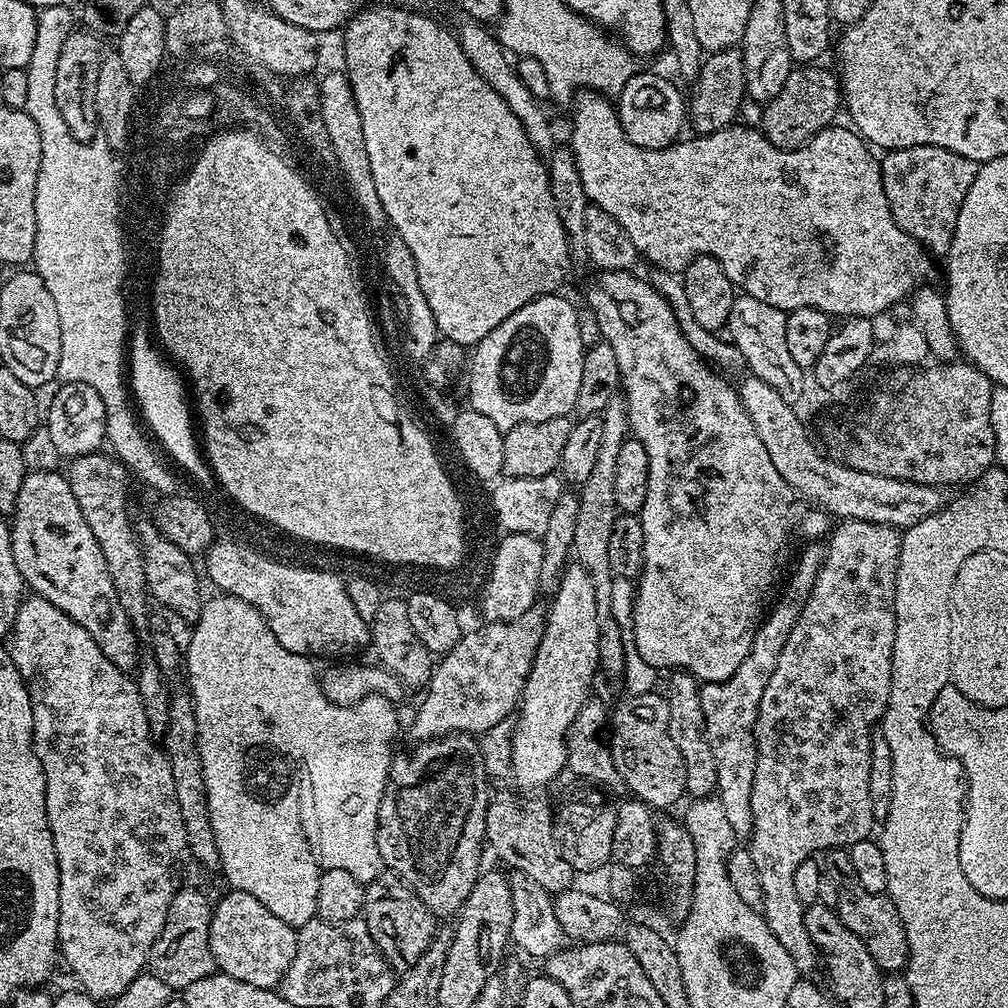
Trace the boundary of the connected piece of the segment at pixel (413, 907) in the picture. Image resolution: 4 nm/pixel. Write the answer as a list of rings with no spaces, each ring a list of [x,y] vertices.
[[[391,870],[381,871],[379,876],[367,881],[362,918],[386,962],[397,974],[414,966],[414,962],[426,954],[438,931],[437,917],[433,916],[426,902],[422,902],[416,891]]]

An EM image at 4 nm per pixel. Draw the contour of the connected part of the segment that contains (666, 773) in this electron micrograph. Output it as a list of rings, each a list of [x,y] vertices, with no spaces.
[[[653,690],[625,695],[625,700],[617,706],[616,712],[614,708],[610,716],[610,745],[623,787],[632,791],[631,795],[639,803],[646,804],[653,810],[668,808],[671,804],[678,803],[688,792],[686,766],[682,762],[678,746],[674,746],[674,738],[670,738],[670,706],[667,699],[658,693],[659,691]]]

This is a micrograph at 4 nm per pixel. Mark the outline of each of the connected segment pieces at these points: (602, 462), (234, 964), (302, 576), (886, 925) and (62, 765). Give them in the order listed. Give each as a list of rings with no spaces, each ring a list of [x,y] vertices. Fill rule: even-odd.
[[[617,394],[614,398],[610,400],[607,406],[604,408],[603,412],[600,414],[602,424],[602,437],[601,445],[598,446],[597,464],[594,465],[593,473],[587,478],[586,482],[581,485],[579,491],[579,508],[578,508],[578,521],[577,529],[574,530],[574,542],[573,555],[580,563],[582,567],[590,574],[591,582],[594,584],[595,590],[595,602],[598,607],[598,618],[600,620],[599,624],[599,660],[600,668],[604,673],[610,672],[616,674],[616,676],[621,675],[625,668],[625,654],[628,651],[628,646],[626,643],[626,638],[622,636],[624,632],[623,627],[617,623],[615,619],[612,618],[612,610],[610,608],[611,593],[613,590],[613,582],[616,579],[612,571],[610,570],[610,554],[607,553],[607,547],[610,546],[610,533],[613,529],[614,522],[616,521],[618,515],[618,506],[614,499],[614,485],[615,485],[615,463],[618,462],[619,447],[622,446],[622,442],[628,438],[629,426],[628,426],[628,407],[627,401],[624,399],[623,395]]]
[[[235,890],[225,893],[220,901],[215,901],[208,927],[210,950],[217,969],[251,986],[275,989],[296,957],[297,929],[270,914],[251,894]]]
[[[232,538],[220,539],[213,541],[204,554],[209,580],[217,587],[217,591],[242,598],[247,604],[256,607],[278,642],[290,653],[312,658],[317,658],[316,656],[342,658],[345,657],[342,655],[362,647],[366,648],[371,643],[371,627],[367,620],[359,617],[358,610],[355,609],[354,602],[350,599],[345,579],[336,575],[335,571],[305,565],[302,567],[282,564],[244,545],[246,544],[244,542]]]
[[[828,848],[822,853],[822,867],[838,890],[838,906],[836,912],[858,938],[862,938],[862,946],[870,950],[870,958],[885,974],[896,974],[908,963],[908,939],[902,918],[898,914],[898,906],[894,906],[887,894],[879,892],[870,894],[870,890],[862,887],[862,882],[854,874],[854,862],[850,862],[848,848]]]
[[[35,594],[29,595],[21,600],[20,609],[16,615],[16,621],[10,633],[10,651],[14,666],[18,666],[18,674],[22,674],[22,682],[26,686],[26,690],[30,694],[30,706],[32,707],[32,717],[34,718],[34,726],[32,727],[32,741],[34,742],[34,750],[38,754],[38,762],[42,762],[42,774],[46,778],[46,818],[50,822],[50,834],[54,838],[54,850],[58,854],[58,874],[60,875],[60,913],[58,914],[58,952],[68,963],[68,968],[74,975],[80,979],[79,987],[87,992],[93,1000],[97,1002],[112,1002],[116,1000],[140,973],[148,968],[148,955],[154,946],[154,942],[158,938],[158,934],[162,934],[162,926],[166,926],[166,914],[170,910],[170,902],[174,898],[174,894],[182,886],[180,880],[184,876],[184,860],[189,859],[188,839],[186,838],[186,826],[182,826],[182,814],[178,810],[178,798],[174,795],[174,774],[170,774],[170,762],[164,754],[163,747],[154,739],[150,726],[146,722],[146,710],[142,710],[142,698],[136,689],[136,681],[131,675],[122,670],[118,670],[118,666],[114,666],[114,662],[110,662],[110,658],[106,658],[106,654],[102,654],[102,650],[98,650],[98,645],[94,643],[94,638],[90,638],[90,634],[86,634],[86,630],[82,630],[82,626],[78,626],[78,622],[74,622],[74,618],[70,618],[66,614],[62,614],[62,610],[58,610],[58,606],[54,606],[46,598]]]

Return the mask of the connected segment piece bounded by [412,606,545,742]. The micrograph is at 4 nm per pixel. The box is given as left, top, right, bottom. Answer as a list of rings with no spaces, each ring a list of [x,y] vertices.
[[[534,606],[517,620],[484,622],[481,623],[481,628],[476,628],[473,632],[465,631],[459,642],[449,652],[443,653],[432,669],[432,678],[423,693],[424,701],[412,720],[413,741],[436,740],[439,736],[448,736],[452,732],[482,734],[490,730],[490,726],[498,726],[498,722],[509,719],[517,711],[524,695],[532,659],[544,634],[544,617],[545,613],[541,609],[539,612],[539,607]]]

